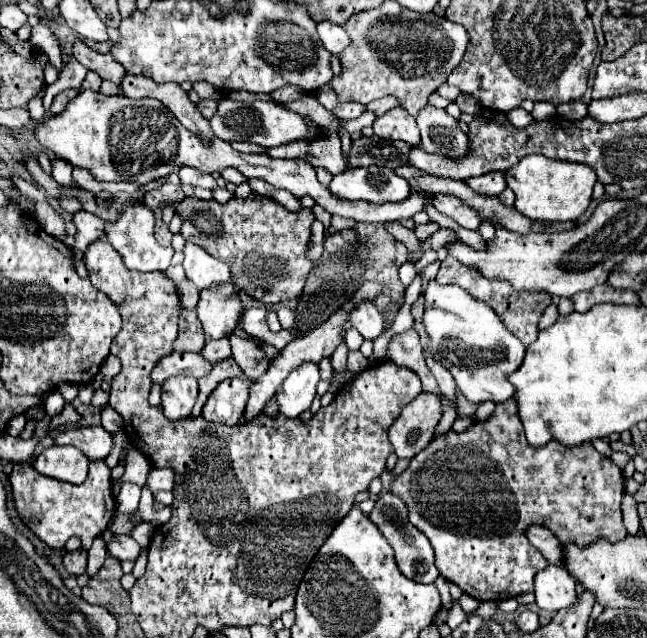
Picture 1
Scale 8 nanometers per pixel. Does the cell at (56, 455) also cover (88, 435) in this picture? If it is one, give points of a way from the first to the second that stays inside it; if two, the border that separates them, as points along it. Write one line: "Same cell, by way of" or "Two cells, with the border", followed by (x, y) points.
Two cells, with the border (55, 444), (63, 446), (75, 446), (75, 448), (79, 448), (79, 450), (83, 452), (83, 454), (86, 454), (92, 461)

